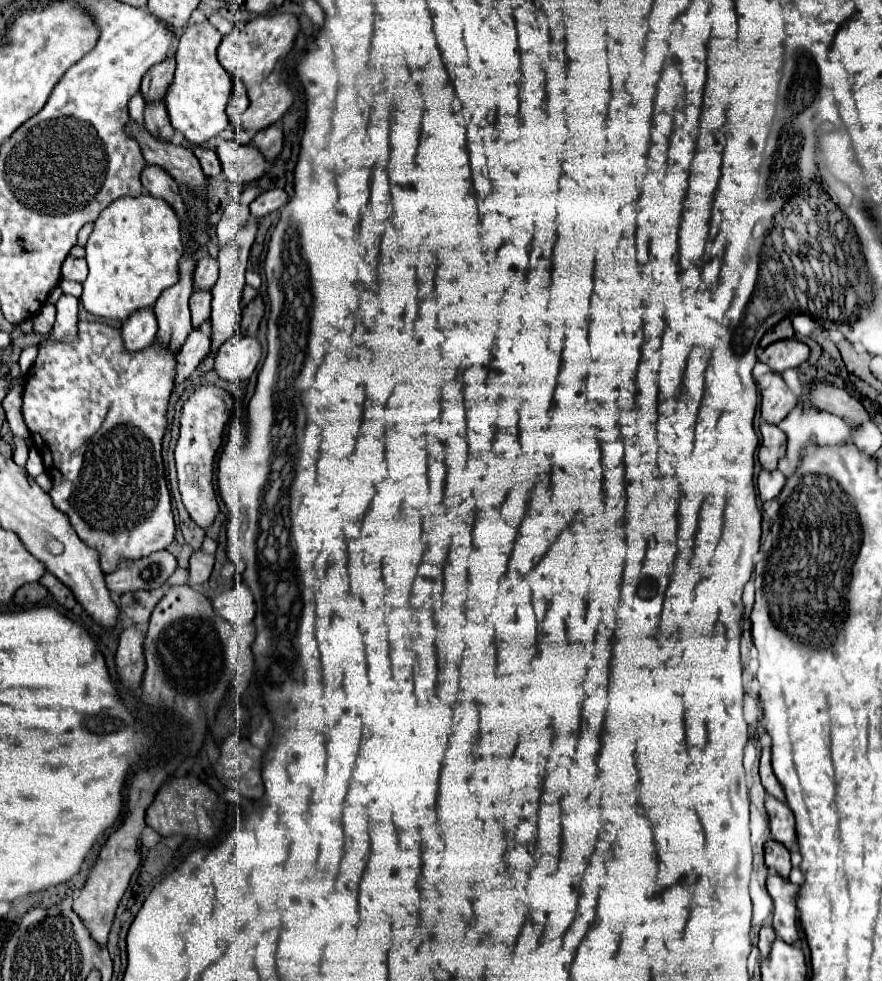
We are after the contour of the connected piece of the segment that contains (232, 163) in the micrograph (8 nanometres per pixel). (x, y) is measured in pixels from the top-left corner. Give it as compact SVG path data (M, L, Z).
M223 140L215 148L215 152L219 156L225 178L237 188L259 180L267 168L267 160L263 158L263 154L249 144L241 146L235 140Z

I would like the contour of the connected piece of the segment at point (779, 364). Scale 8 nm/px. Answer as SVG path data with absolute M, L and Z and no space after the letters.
M797 338L773 342L759 354L759 360L765 362L777 374L783 374L787 368L797 368L807 358L809 358L809 348Z

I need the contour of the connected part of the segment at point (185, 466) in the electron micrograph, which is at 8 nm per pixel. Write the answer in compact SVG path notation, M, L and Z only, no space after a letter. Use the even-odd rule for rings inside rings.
M201 386L197 388L183 406L181 412L181 434L175 446L175 464L179 476L179 492L181 500L191 516L191 520L199 528L207 528L213 524L219 514L219 504L213 490L213 460L217 448L221 446L221 436L233 416L233 398L227 390L217 386Z

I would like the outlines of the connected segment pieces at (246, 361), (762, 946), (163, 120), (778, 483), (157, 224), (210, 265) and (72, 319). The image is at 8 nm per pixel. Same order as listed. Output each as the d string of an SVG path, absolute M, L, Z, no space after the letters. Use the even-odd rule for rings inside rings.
M231 336L217 352L213 370L219 378L239 384L245 382L257 368L261 358L261 346L257 338Z
M769 924L761 926L761 932L759 932L759 950L761 950L763 958L769 954L769 948L771 948L775 938L777 938L777 934L775 934L775 930Z
M155 102L155 104L147 104L145 106L145 128L155 138L165 140L165 142L171 142L173 128L169 124L165 102Z
M775 470L775 472L761 472L759 478L757 478L757 490L759 490L759 498L761 502L767 502L767 500L773 500L777 498L777 494L781 492L785 484L785 476Z
M149 194L119 198L101 212L85 248L89 276L83 282L83 308L107 320L127 318L121 326L121 338L129 352L151 346L157 336L157 318L151 306L165 288L177 284L179 260L185 252L181 224L173 208Z
M203 252L197 260L195 272L193 272L193 286L197 290L211 290L217 282L217 260L211 258L207 252Z
M61 294L61 298L55 304L57 308L57 318L55 318L55 326L49 334L49 338L55 340L73 340L77 336L77 308L79 308L79 300L75 296L67 296Z

